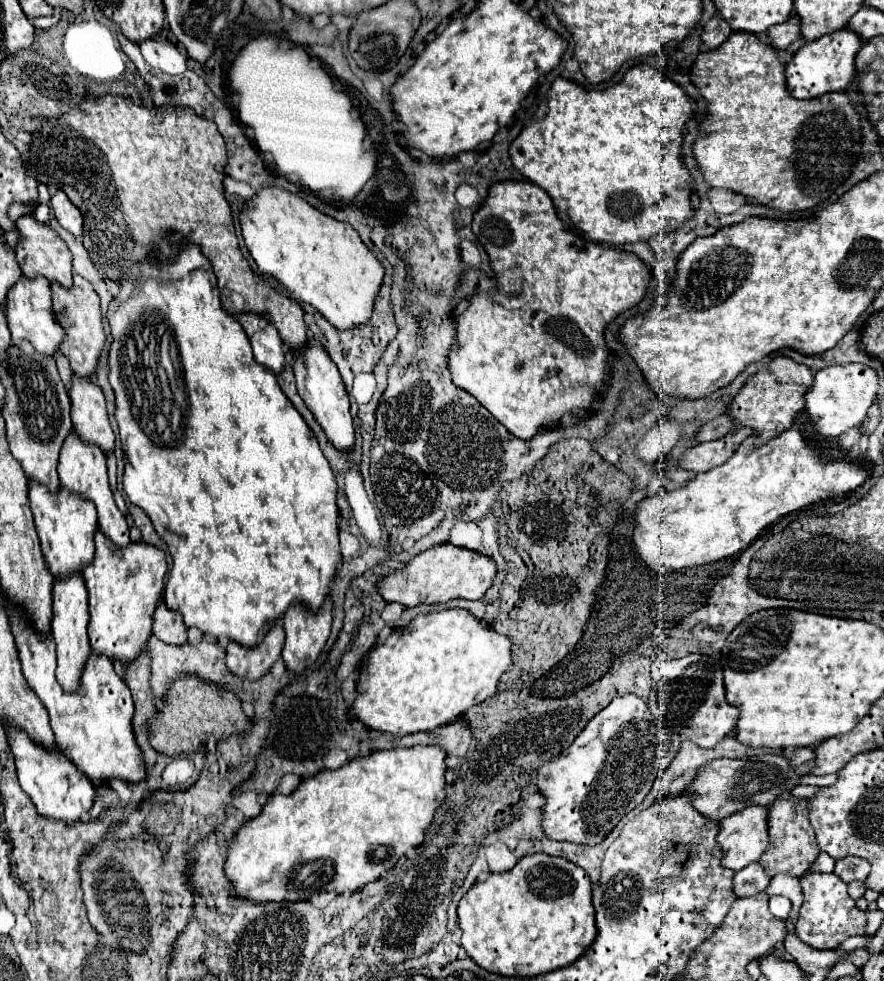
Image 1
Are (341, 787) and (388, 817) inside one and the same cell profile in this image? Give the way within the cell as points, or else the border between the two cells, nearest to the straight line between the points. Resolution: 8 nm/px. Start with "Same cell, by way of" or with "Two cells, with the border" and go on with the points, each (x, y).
Same cell, by way of (365, 798)

